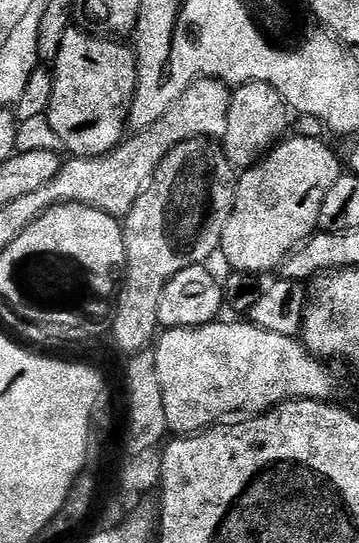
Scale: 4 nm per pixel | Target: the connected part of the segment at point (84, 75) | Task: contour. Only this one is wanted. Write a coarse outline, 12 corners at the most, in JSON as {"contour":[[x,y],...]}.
{"contour":[[69,29],[46,120],[69,156],[125,138],[136,52]]}

